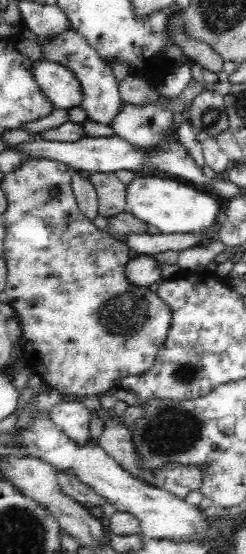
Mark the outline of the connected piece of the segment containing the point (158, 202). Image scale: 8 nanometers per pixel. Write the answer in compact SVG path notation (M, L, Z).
M137 175L125 185L126 212L144 224L157 227L162 234L206 232L213 227L224 202L207 190L175 179L159 175Z

